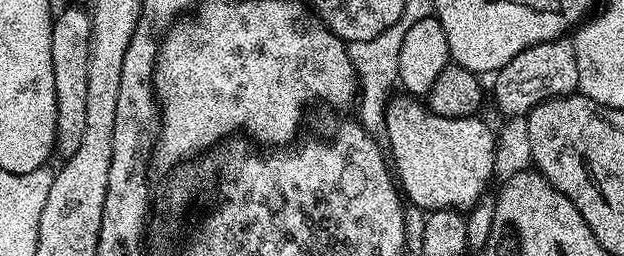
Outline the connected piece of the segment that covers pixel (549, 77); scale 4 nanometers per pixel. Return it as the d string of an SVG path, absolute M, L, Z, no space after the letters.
M570 38L549 40L531 48L525 48L512 62L498 69L494 80L494 100L497 111L503 117L525 117L537 104L555 100L557 96L568 96L578 92L578 71L576 70L576 50Z

